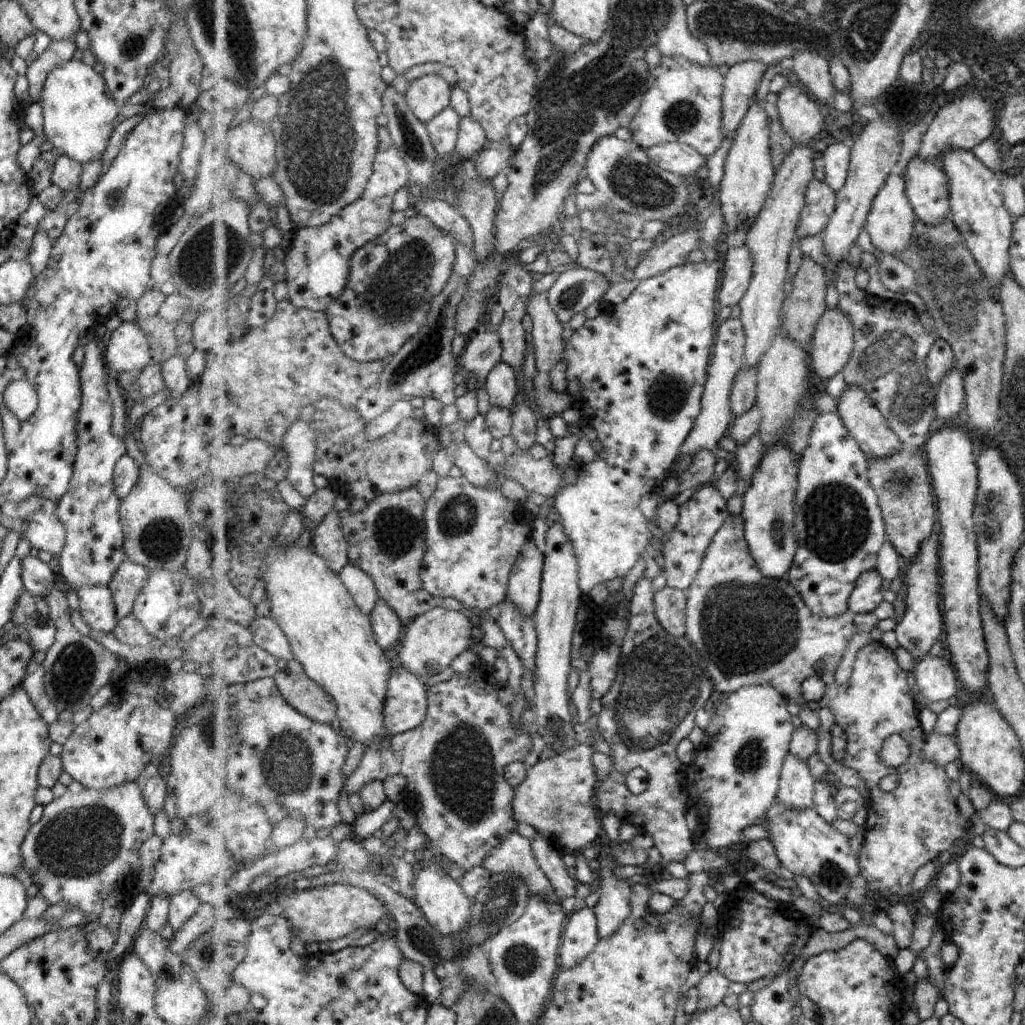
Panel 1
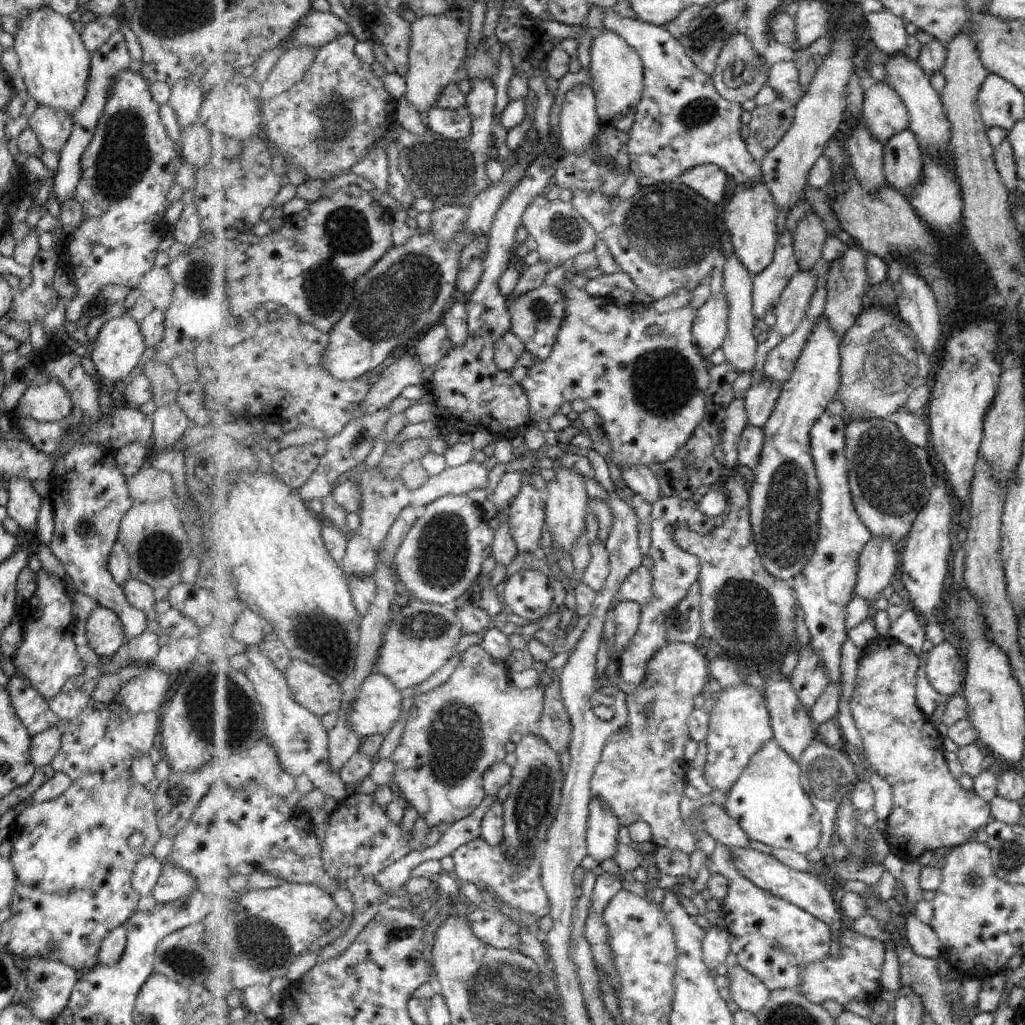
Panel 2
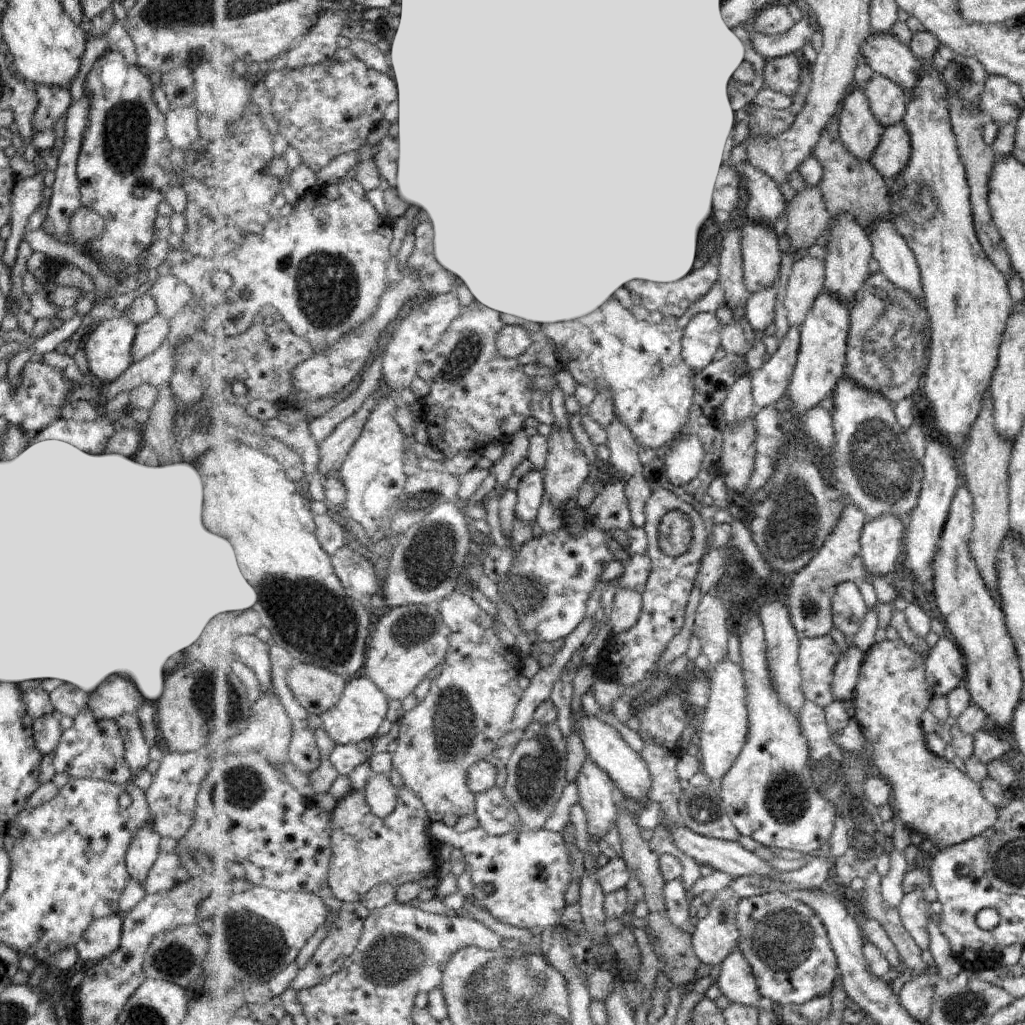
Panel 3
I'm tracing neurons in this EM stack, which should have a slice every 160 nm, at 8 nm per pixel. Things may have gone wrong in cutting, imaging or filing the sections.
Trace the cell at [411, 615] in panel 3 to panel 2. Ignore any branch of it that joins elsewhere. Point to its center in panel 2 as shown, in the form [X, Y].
[422, 637]

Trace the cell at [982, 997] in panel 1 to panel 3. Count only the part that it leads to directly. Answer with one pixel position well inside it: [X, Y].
[959, 872]

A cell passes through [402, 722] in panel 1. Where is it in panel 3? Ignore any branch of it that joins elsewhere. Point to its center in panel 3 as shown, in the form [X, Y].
[358, 718]

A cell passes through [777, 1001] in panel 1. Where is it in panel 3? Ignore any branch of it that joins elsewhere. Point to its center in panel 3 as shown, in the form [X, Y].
[737, 982]

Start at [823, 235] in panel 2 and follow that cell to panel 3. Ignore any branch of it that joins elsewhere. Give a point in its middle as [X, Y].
[808, 213]

